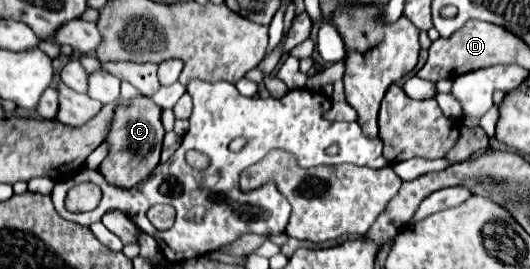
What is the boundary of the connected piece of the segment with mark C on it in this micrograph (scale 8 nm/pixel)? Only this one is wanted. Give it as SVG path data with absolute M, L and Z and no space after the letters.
M135 98L131 106L115 108L115 122L111 124L111 134L107 136L111 148L107 158L101 162L99 172L105 180L119 188L133 188L137 182L147 178L151 170L159 164L161 142L163 142L163 126L161 126L161 108L151 102L151 98Z

